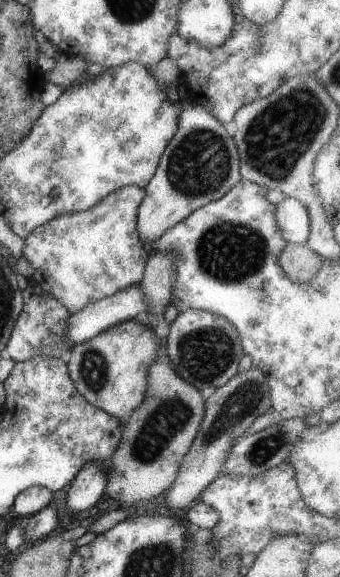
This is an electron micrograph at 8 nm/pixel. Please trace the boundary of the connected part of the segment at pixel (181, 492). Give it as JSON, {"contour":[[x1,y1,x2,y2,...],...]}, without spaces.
{"contour":[[252,366,248,371,237,373,204,400,204,417,199,432,193,439,189,452,182,458,178,475,165,495,167,506,185,508,199,494,205,492,210,482,222,474,221,467,235,439,243,436,245,430,257,420,258,416,270,410,272,406,270,391,266,374]]}

